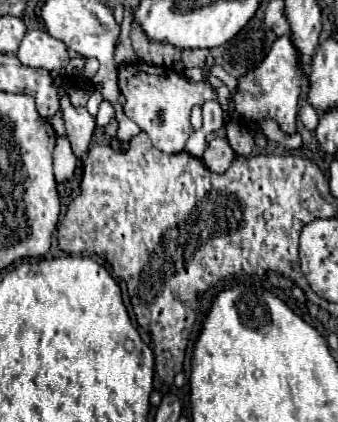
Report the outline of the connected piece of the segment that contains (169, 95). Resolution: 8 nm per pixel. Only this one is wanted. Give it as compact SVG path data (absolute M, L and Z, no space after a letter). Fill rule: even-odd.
M148 63L122 65L118 69L118 87L126 97L126 115L142 131L146 131L152 145L164 153L178 153L184 149L188 137L194 131L190 125L190 109L194 105L202 105L208 99L216 99L216 93L208 83L192 83L172 67L156 67ZM158 111L164 115L162 125L158 123Z

